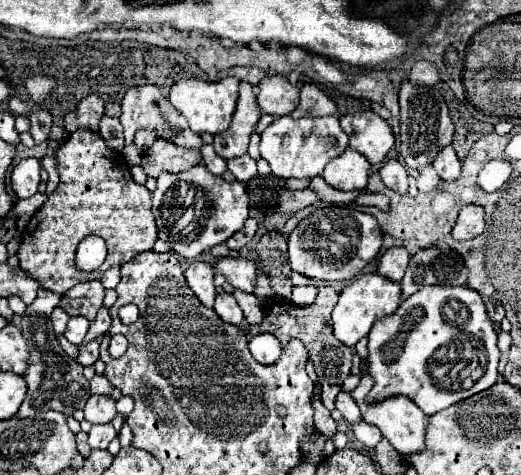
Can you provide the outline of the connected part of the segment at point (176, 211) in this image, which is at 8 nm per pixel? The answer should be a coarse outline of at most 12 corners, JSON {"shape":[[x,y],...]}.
{"shape":[[200,163],[162,173],[158,239],[194,259],[242,229],[250,199]]}

